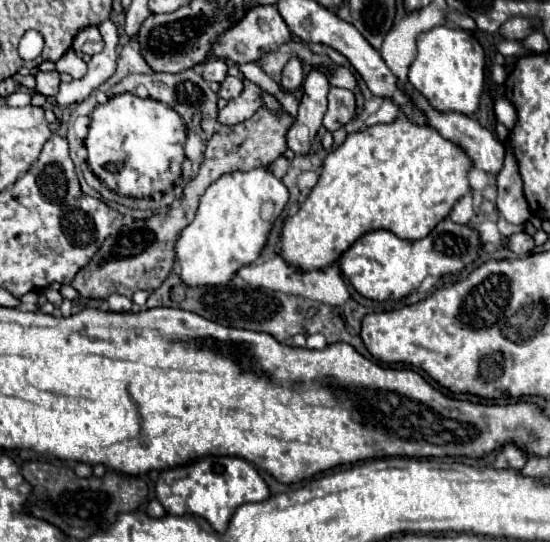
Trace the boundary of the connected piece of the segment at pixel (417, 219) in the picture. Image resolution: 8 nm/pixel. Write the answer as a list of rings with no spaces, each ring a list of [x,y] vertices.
[[[400,115],[392,123],[378,123],[348,135],[342,147],[328,153],[322,167],[324,169],[316,187],[310,191],[300,209],[286,219],[282,229],[282,259],[306,271],[322,269],[334,263],[358,237],[372,229],[388,229],[410,241],[426,237],[450,215],[452,207],[472,191],[468,171],[474,165],[462,147],[440,137],[432,125],[418,125],[406,115]]]

